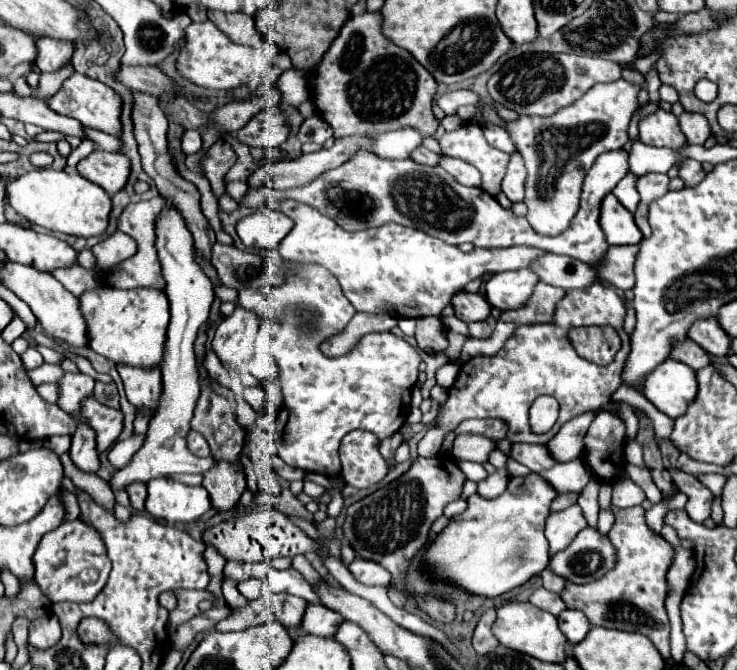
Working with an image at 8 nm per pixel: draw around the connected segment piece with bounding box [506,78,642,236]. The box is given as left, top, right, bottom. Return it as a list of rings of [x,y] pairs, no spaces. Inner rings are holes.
[[[618,78],[616,82],[592,86],[578,102],[548,118],[520,116],[516,122],[506,122],[506,130],[526,162],[526,220],[538,234],[558,236],[568,228],[578,212],[582,180],[598,154],[622,148],[628,142],[628,124],[638,110],[640,90],[640,84]]]

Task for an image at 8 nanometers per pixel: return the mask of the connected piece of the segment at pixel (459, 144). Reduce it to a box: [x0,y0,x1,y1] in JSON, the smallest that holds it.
[440,122,510,196]

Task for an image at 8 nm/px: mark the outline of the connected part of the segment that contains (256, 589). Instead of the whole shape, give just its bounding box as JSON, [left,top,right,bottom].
[238,582,262,600]

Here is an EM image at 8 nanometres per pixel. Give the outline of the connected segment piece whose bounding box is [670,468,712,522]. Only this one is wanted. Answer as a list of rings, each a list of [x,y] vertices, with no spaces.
[[[674,468],[670,470],[672,480],[676,482],[676,486],[680,488],[680,492],[684,492],[688,496],[688,504],[684,506],[684,510],[688,512],[688,516],[694,522],[704,522],[706,518],[710,518],[710,504],[712,504],[712,492],[702,486],[692,474]]]

